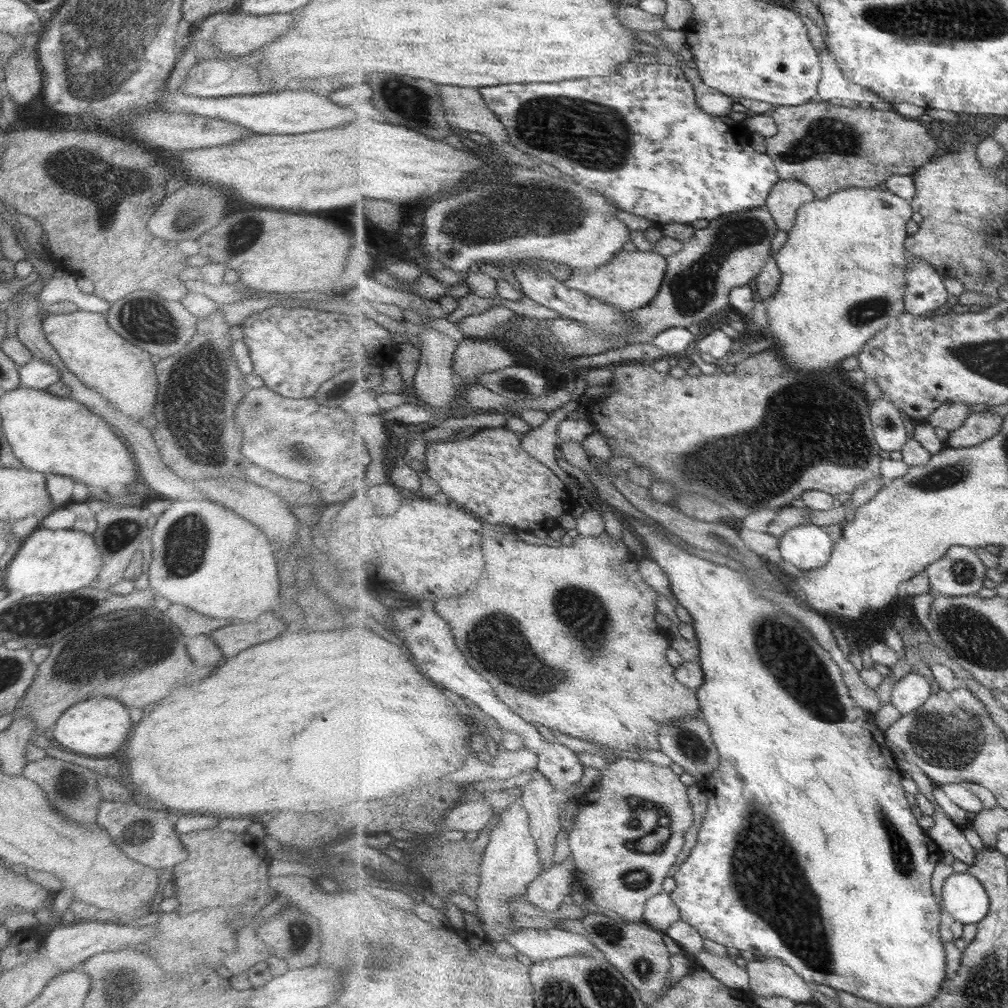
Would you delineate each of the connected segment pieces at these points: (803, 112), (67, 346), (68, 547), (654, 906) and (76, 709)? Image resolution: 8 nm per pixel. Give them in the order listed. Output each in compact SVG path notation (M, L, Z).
M830 101L813 103L802 105L799 107L776 107L772 111L773 117L779 124L780 132L772 138L766 137L767 153L775 160L776 166L779 168L779 173L784 180L802 180L804 184L808 184L814 190L820 199L826 199L836 192L846 190L848 188L860 187L860 188L878 188L882 182L886 183L890 178L896 175L914 175L914 172L918 172L918 168L922 168L924 164L932 162L932 158L938 154L940 150L940 144L938 140L930 134L930 130L922 124L918 119L912 119L899 114L898 111L886 111L882 110L879 106L869 109L862 107L849 108L844 106L838 106L830 104Z
M80 309L67 314L48 312L42 318L42 331L62 362L80 382L100 392L112 406L116 406L118 412L132 416L134 422L148 424L152 420L158 392L155 364L146 350L138 348L110 328L106 314Z
M42 526L25 537L20 550L12 557L4 572L4 587L11 600L41 594L54 596L90 587L100 575L104 558L98 550L93 535L79 530L50 530Z
M660 893L648 901L644 921L658 931L667 933L672 926L683 921L682 910L670 893Z
M90 698L68 708L53 728L54 743L69 751L89 757L104 757L116 752L128 738L132 728L130 710L116 698Z

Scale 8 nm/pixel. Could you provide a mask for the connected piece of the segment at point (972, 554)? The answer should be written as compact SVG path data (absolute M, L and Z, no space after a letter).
M955 546L948 554L927 569L932 592L936 596L968 596L986 586L987 565L976 549Z

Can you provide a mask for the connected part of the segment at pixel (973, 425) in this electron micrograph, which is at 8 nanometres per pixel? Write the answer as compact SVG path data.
M990 411L972 413L962 428L953 432L948 446L962 449L979 446L1003 432L1004 422L1006 415L1000 416Z

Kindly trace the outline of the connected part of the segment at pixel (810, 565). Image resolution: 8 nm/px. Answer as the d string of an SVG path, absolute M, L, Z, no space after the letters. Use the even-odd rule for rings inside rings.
M810 523L792 528L782 537L782 558L802 572L825 568L835 551L830 533L820 525Z

